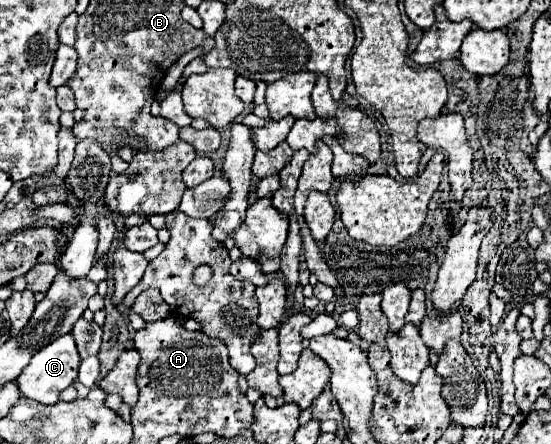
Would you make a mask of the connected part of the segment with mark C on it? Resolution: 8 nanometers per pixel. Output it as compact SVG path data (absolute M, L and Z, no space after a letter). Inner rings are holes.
M69 335L55 339L53 343L45 345L39 353L33 355L31 363L21 371L17 377L17 387L21 391L21 397L27 397L31 401L37 401L41 405L55 405L59 403L59 393L67 389L75 379L77 379L77 369L79 369L79 353L75 349L75 341Z

